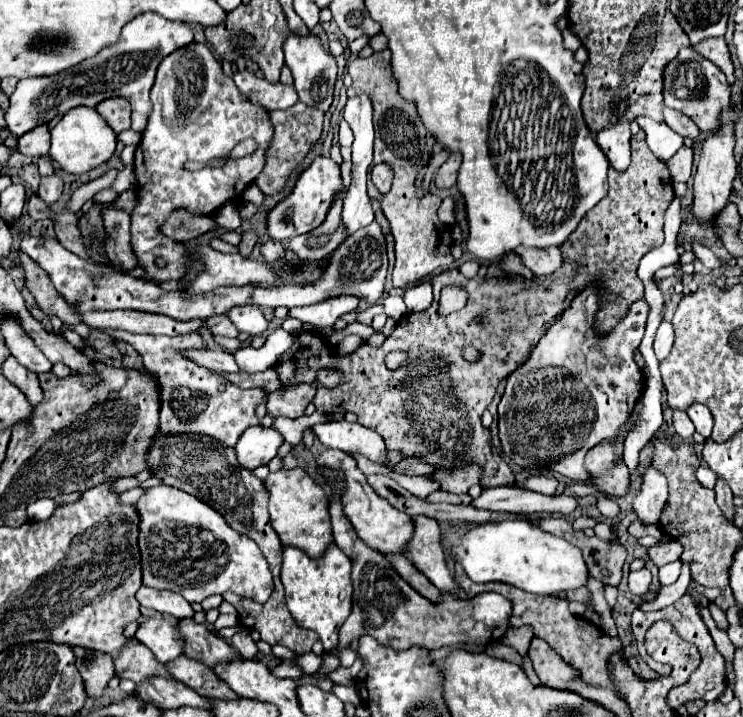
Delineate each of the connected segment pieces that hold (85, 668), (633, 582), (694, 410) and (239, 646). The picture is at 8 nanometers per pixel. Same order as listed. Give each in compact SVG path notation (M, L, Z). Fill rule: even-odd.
M74 648L76 668L84 680L86 694L90 698L100 698L104 688L114 678L114 660L102 652L88 652L84 648Z
M642 568L642 570L638 570L638 572L630 572L628 586L630 586L630 590L632 590L634 594L644 596L644 594L648 592L648 588L650 588L650 580L652 580L652 574L650 574L646 568Z
M700 402L690 404L690 408L688 408L688 416L690 416L690 420L694 422L696 432L700 432L704 438L710 438L714 420L712 420L712 414L710 414L708 406L706 406L706 404L700 404Z
M238 632L238 634L234 634L234 636L232 636L232 644L234 644L234 648L238 650L240 658L244 658L244 660L250 660L250 658L254 658L254 656L258 654L258 648L256 648L256 644L254 644L254 640L250 638L248 632Z

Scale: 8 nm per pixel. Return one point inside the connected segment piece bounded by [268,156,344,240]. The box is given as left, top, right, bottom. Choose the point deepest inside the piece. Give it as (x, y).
(304, 210)

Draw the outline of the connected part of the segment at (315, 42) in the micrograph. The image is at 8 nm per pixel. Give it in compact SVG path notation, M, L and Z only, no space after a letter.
M290 32L290 36L284 40L284 54L286 54L286 66L292 70L292 76L294 76L294 88L298 92L298 98L306 106L314 106L314 108L326 112L332 104L334 84L336 84L336 76L338 76L338 66L336 66L334 56L330 54L330 50L324 48L320 38L314 34L298 36L298 34Z

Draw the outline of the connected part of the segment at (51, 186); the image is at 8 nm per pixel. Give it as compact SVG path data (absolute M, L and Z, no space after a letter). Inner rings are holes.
M56 174L44 176L44 178L40 178L38 196L40 196L46 204L54 204L54 202L62 196L62 188L64 188L64 184L62 184L62 180L60 180Z

